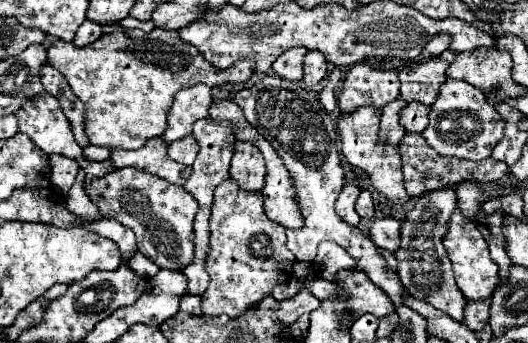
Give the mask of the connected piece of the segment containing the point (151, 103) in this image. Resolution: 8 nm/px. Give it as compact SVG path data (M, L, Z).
M117 30L103 34L91 46L75 48L69 42L55 40L51 44L49 64L55 66L69 82L75 96L85 106L83 130L91 144L107 148L137 150L149 138L161 136L167 128L167 108L177 90L193 84L245 82L253 74L253 62L241 60L227 70L215 70L195 46L183 42L177 30Z

